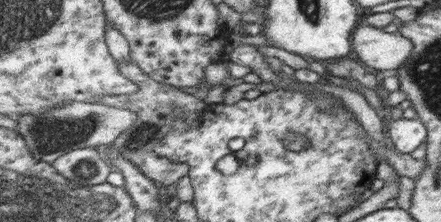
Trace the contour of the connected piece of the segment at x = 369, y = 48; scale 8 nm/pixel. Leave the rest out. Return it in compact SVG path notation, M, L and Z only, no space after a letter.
M359 27L352 32L351 45L361 62L377 71L399 70L411 56L413 45L407 37L375 27Z

